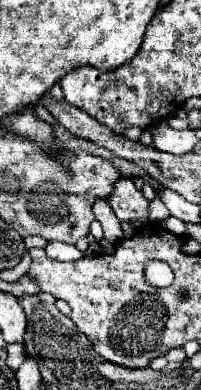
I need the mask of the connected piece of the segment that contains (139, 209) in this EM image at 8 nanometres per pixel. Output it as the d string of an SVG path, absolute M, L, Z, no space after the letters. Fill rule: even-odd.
M121 177L121 181L117 181L117 185L113 187L113 193L109 195L107 201L113 207L119 221L147 219L147 215L149 215L149 201L135 187L135 183L127 177Z

